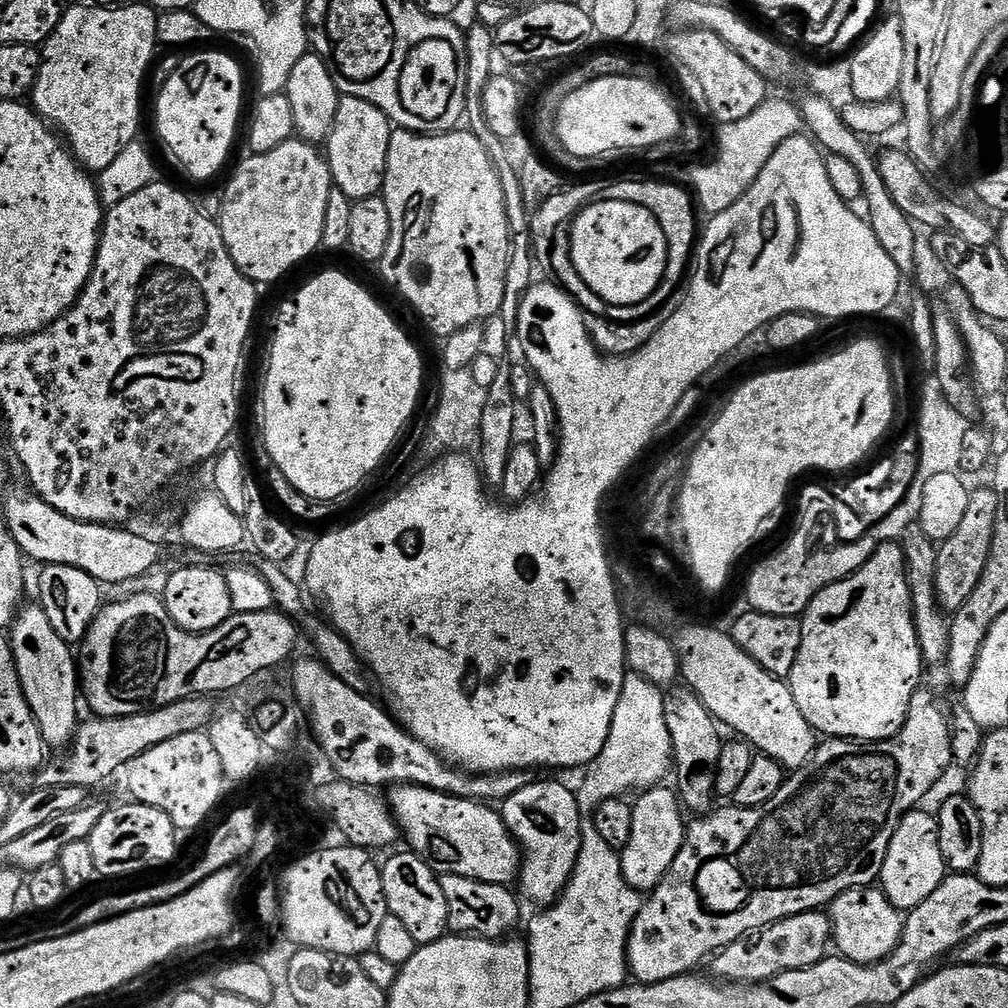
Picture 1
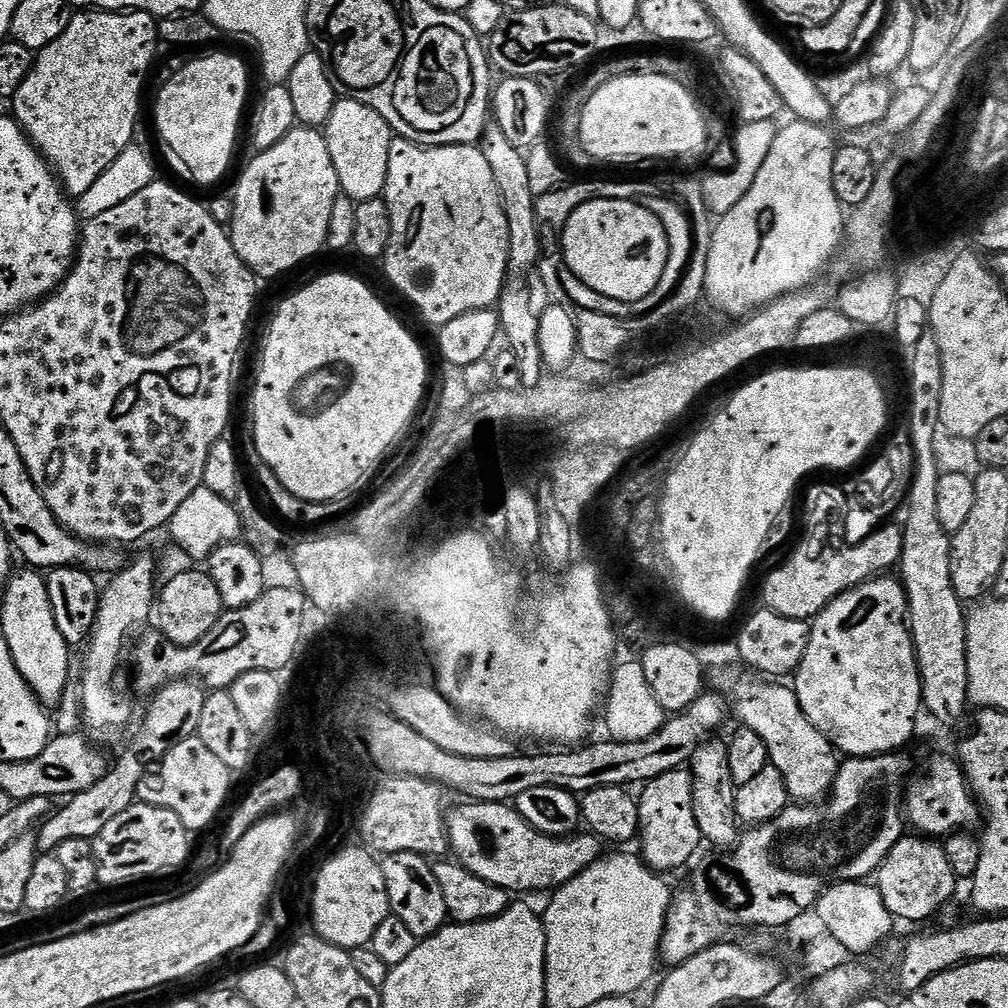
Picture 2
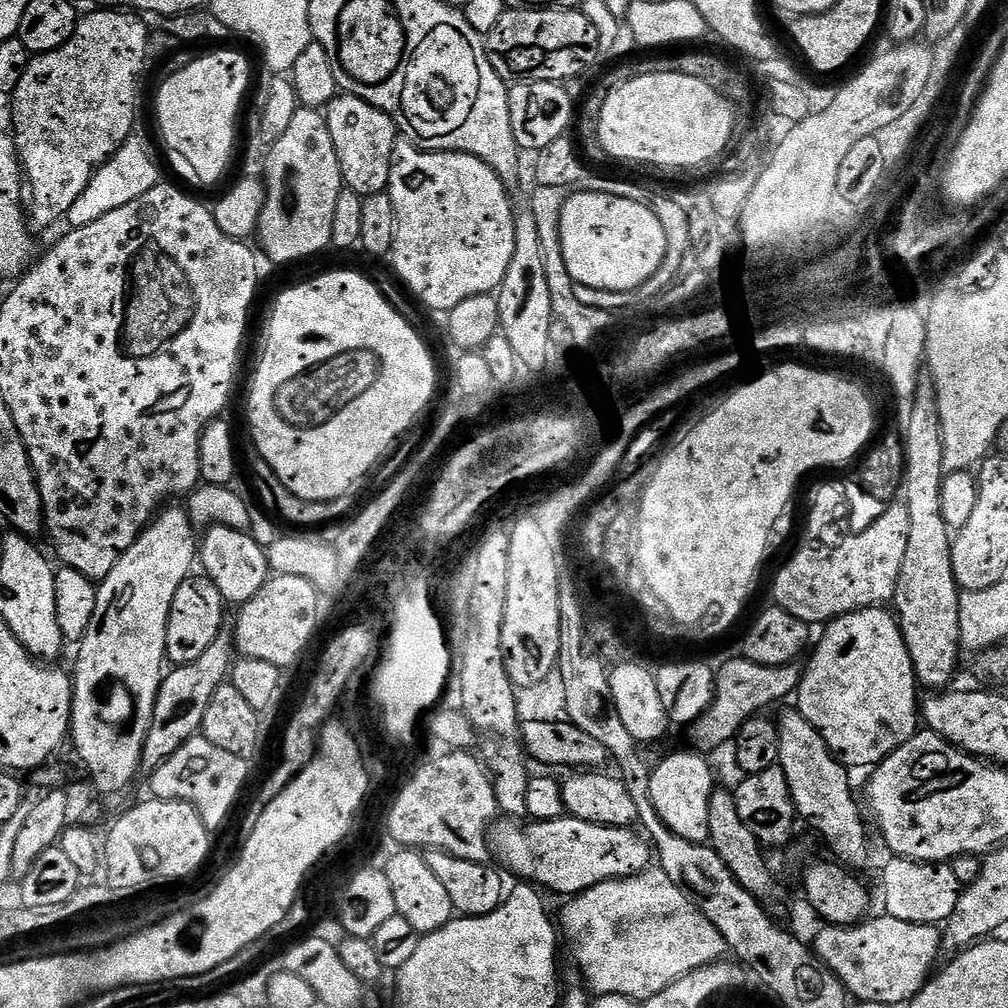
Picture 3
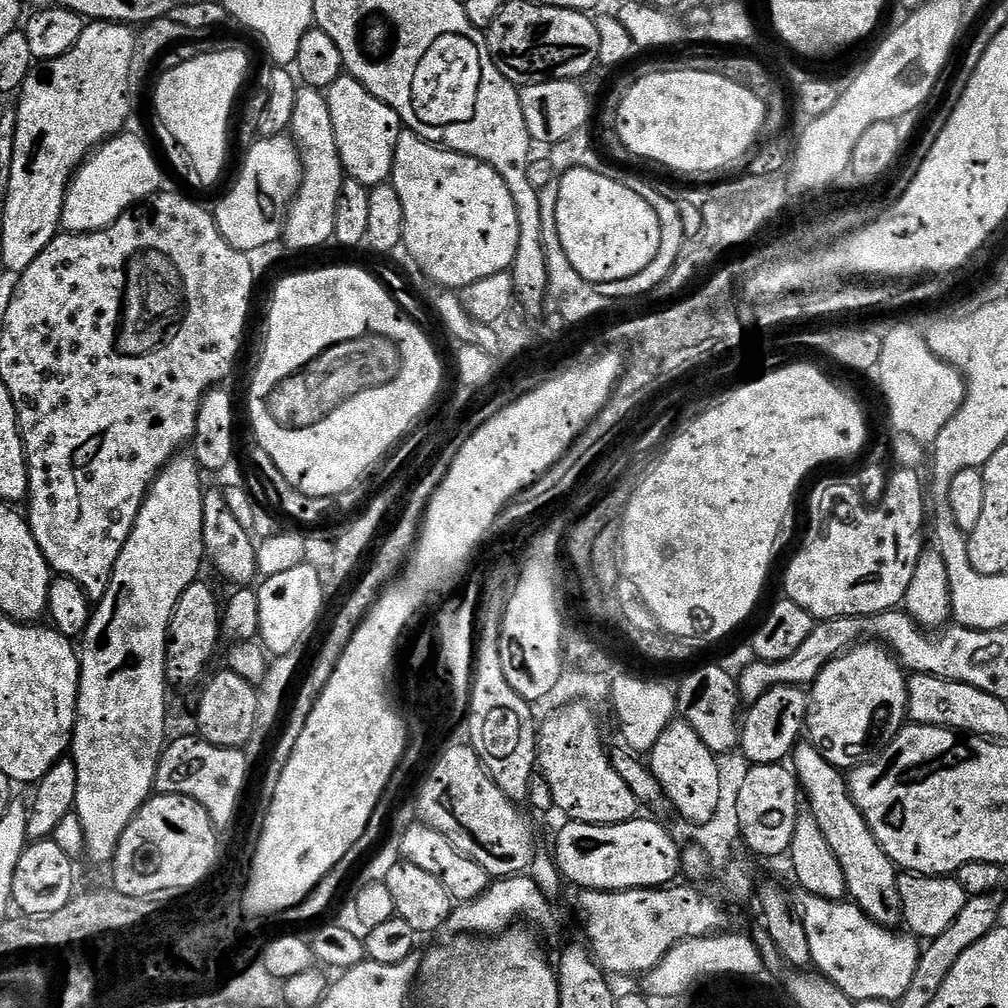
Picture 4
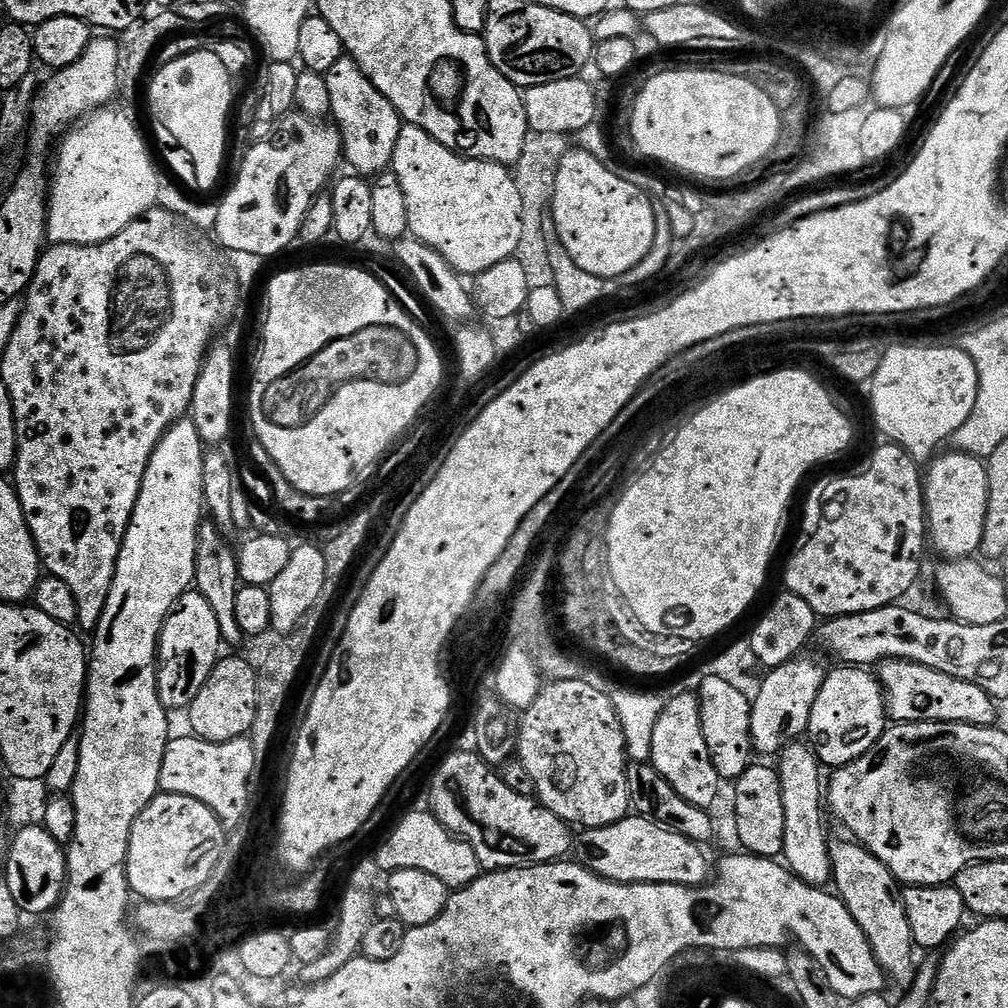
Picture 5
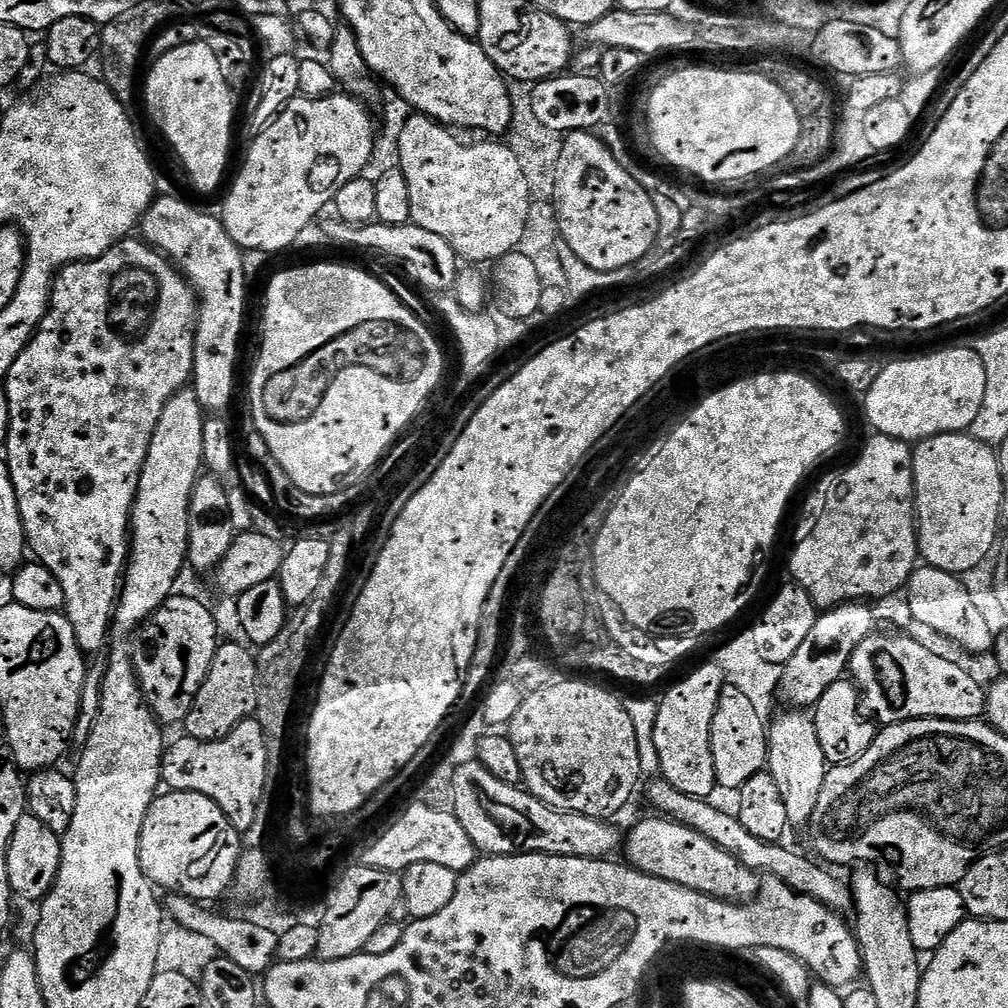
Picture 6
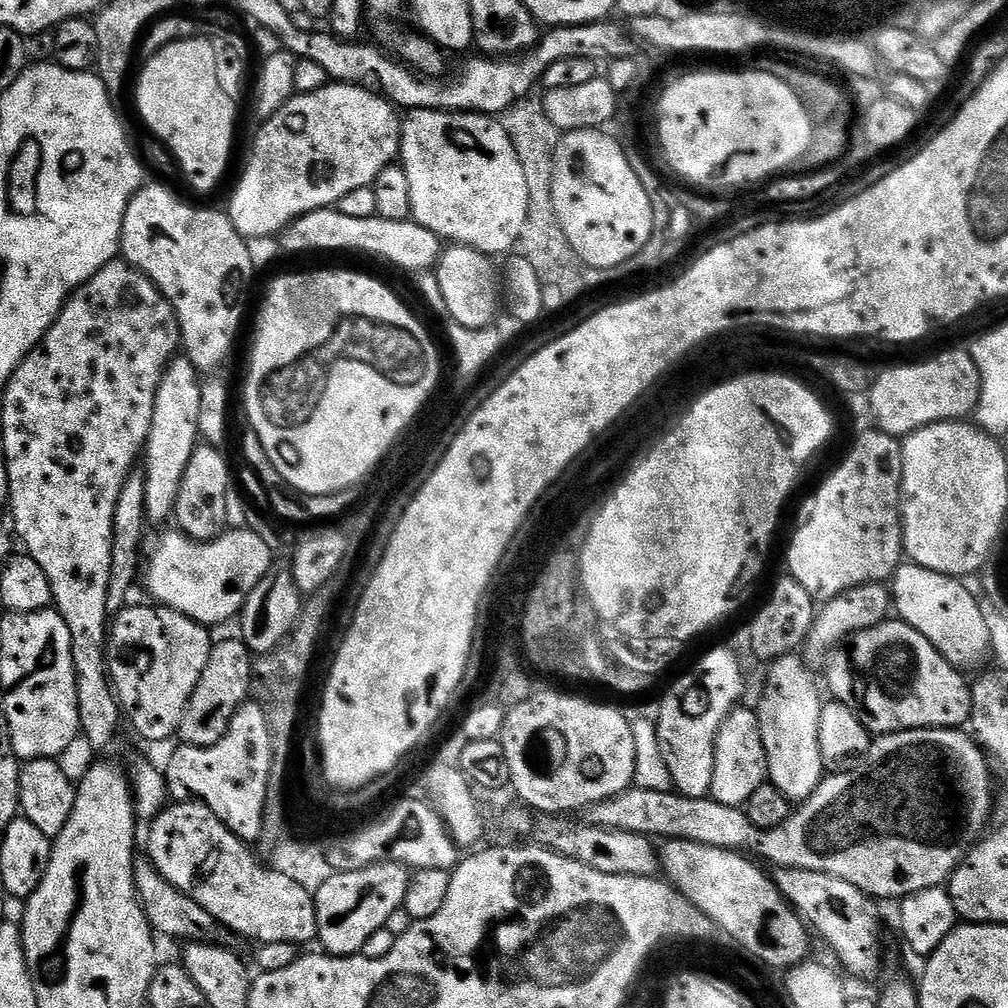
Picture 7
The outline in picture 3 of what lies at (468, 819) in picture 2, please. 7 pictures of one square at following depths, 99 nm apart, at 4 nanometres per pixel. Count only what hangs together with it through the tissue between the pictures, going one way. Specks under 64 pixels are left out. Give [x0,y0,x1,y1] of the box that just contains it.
[488,814,654,898]

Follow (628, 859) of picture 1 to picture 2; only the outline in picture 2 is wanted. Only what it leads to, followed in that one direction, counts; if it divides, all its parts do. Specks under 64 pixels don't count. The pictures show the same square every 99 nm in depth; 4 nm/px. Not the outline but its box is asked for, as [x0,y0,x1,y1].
[638,768,702,874]

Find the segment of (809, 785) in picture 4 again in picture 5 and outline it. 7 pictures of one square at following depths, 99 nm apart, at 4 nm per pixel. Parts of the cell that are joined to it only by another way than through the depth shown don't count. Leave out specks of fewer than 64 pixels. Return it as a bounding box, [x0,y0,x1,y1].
[831,843,918,990]

